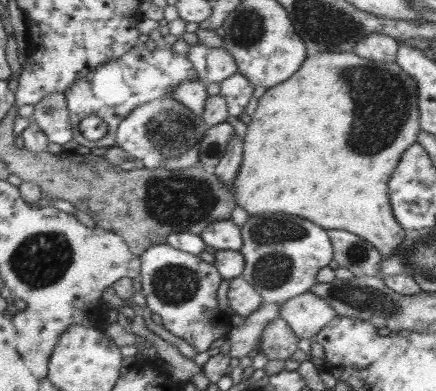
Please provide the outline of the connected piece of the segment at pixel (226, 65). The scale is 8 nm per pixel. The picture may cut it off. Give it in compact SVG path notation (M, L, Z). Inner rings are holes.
M198 42L191 46L186 57L203 83L220 83L237 72L232 54L223 47L206 47Z

